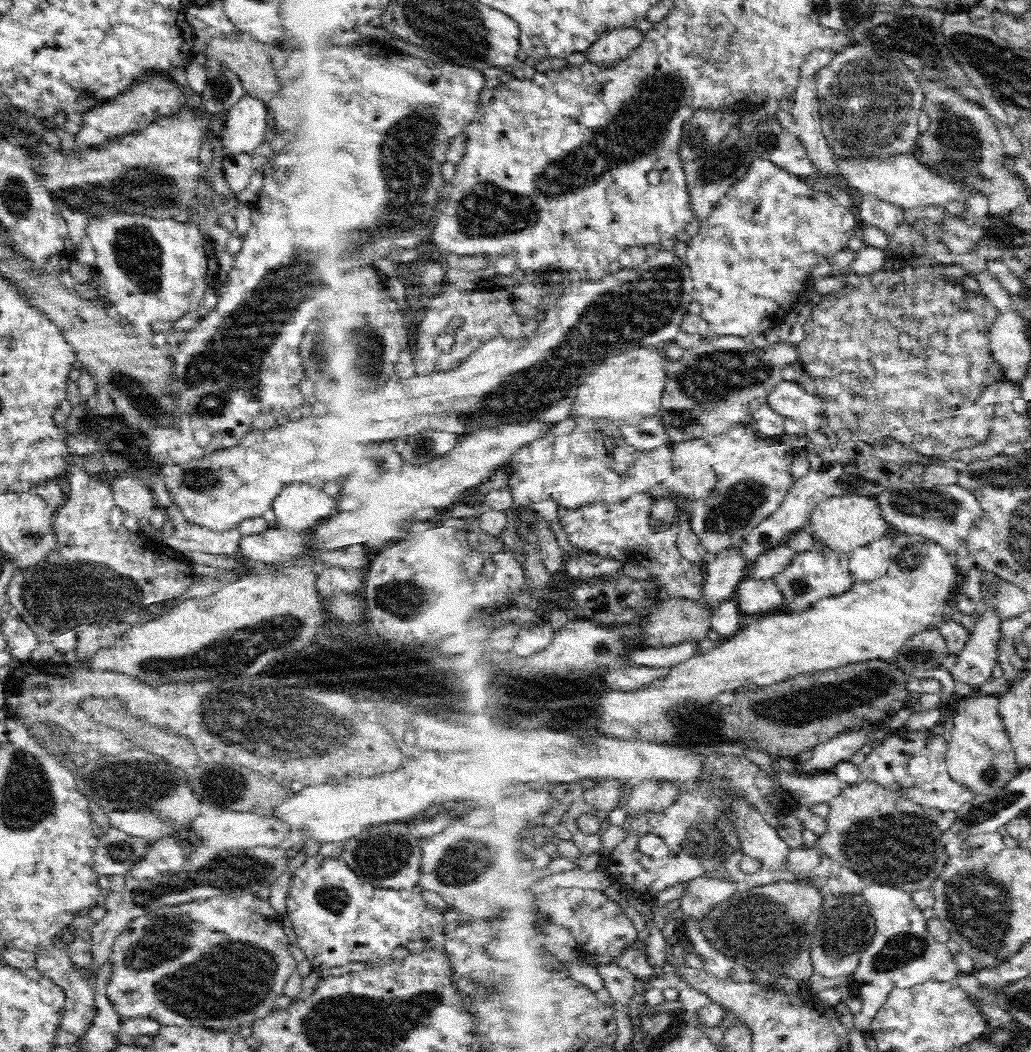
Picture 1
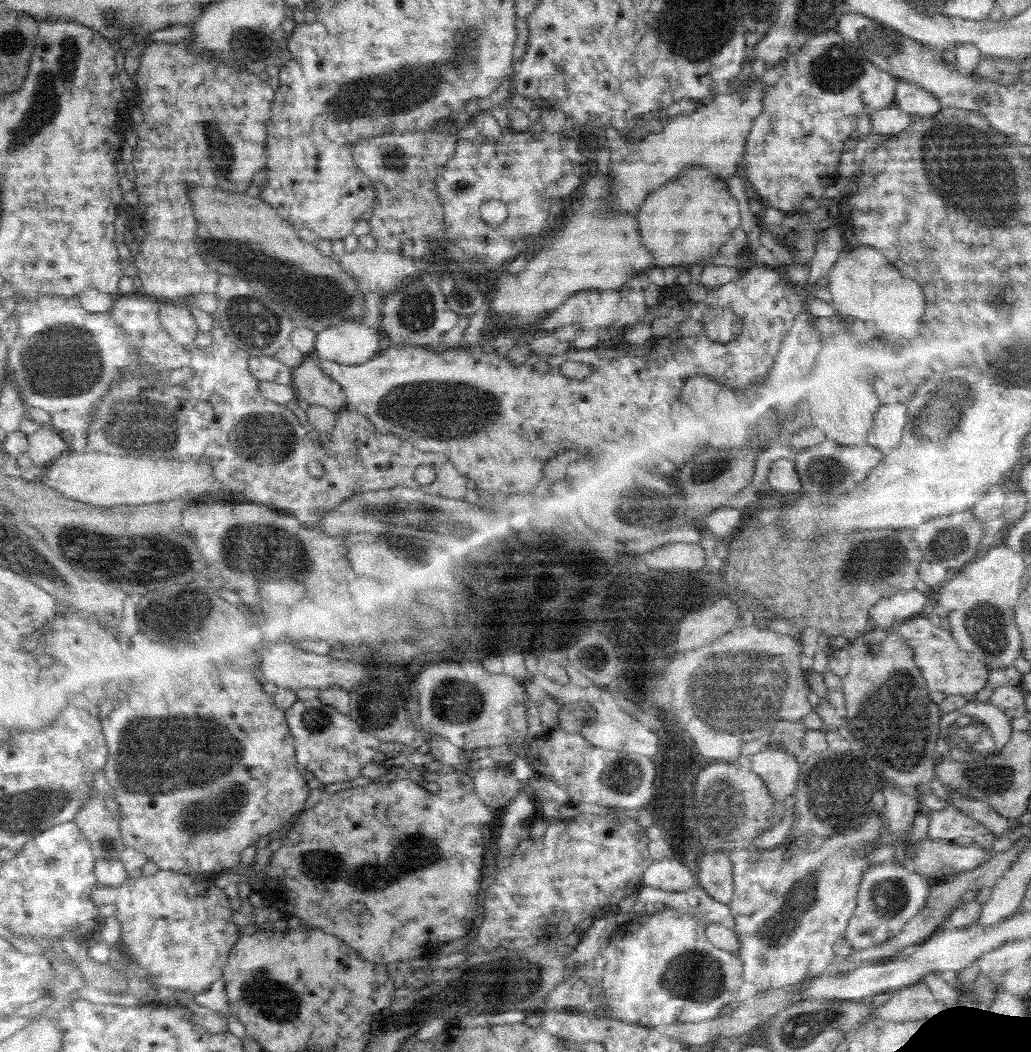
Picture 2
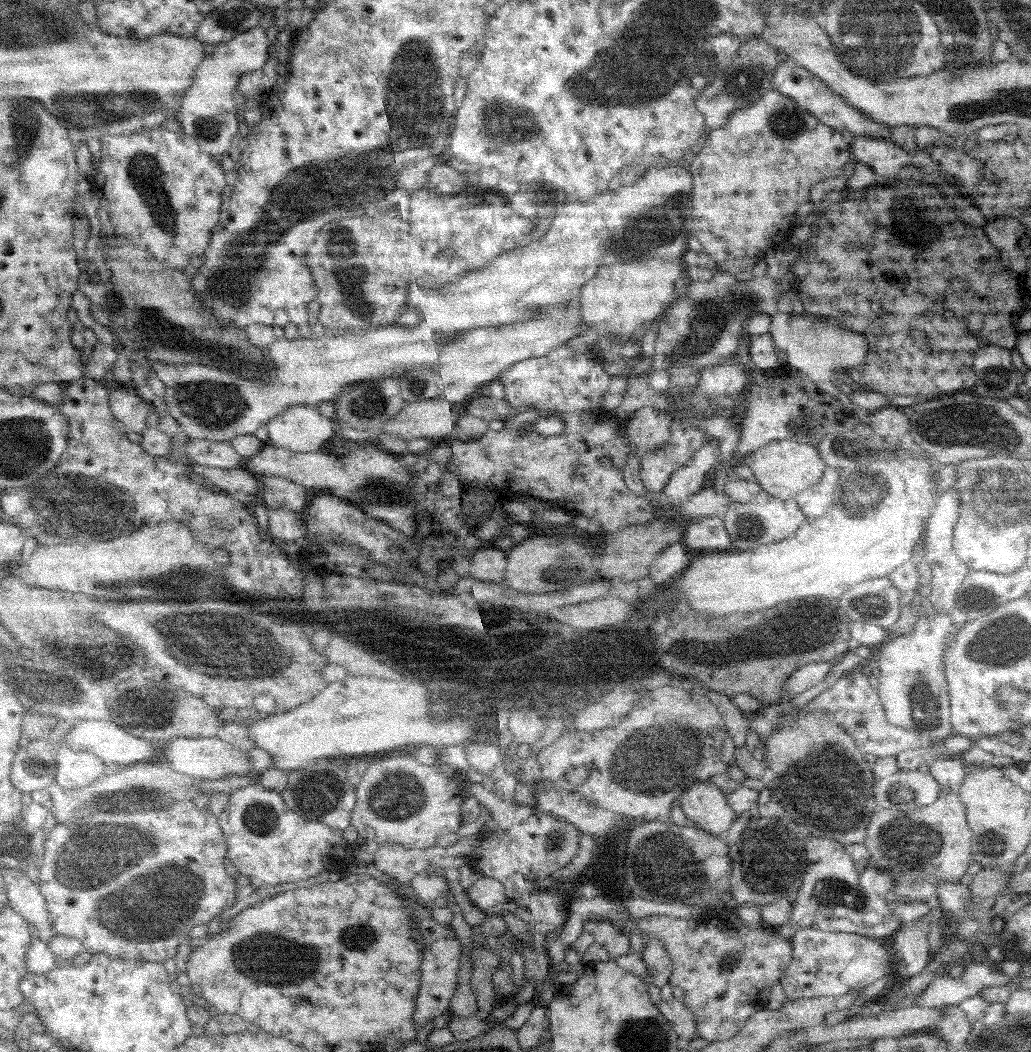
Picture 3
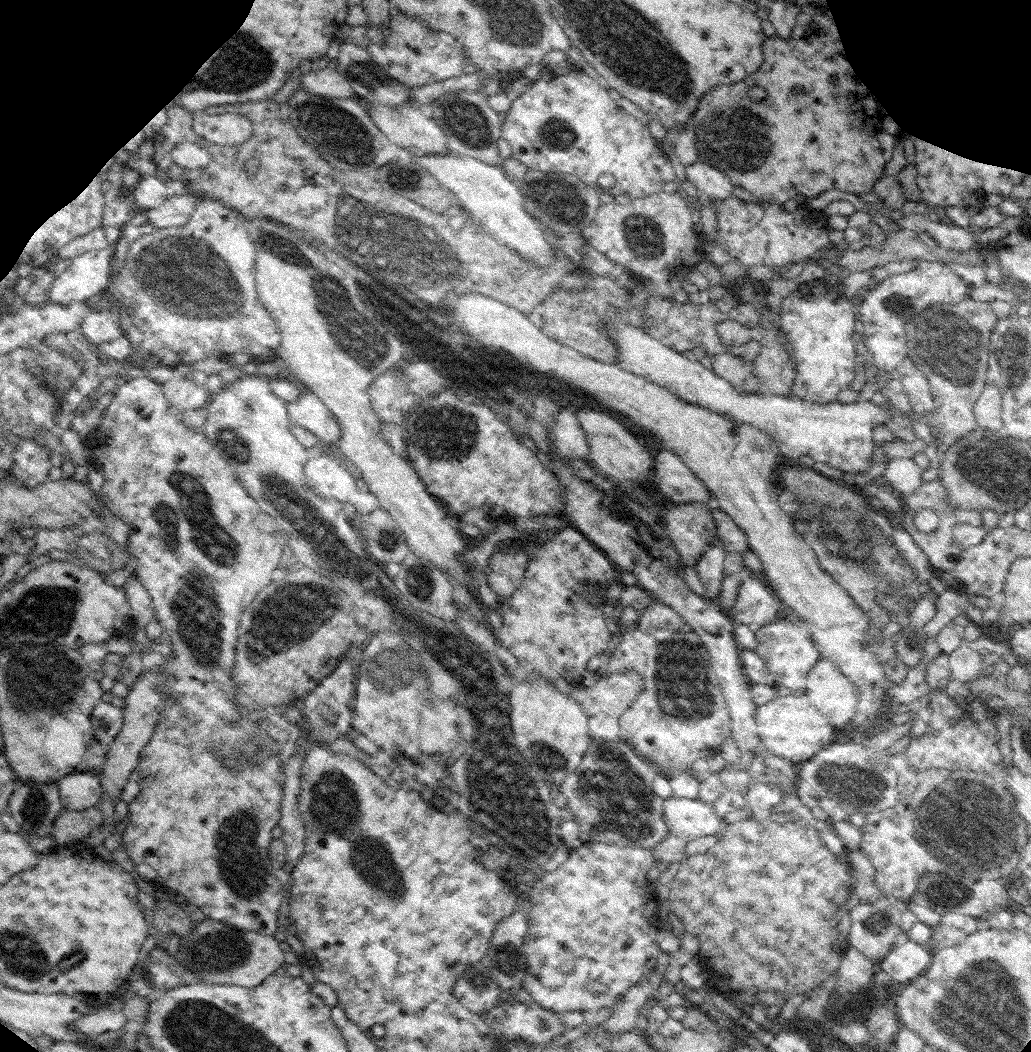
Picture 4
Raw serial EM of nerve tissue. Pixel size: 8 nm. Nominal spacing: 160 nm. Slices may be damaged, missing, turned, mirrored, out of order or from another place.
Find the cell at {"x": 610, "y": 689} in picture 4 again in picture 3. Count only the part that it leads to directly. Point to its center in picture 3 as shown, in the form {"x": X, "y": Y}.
{"x": 649, "y": 429}

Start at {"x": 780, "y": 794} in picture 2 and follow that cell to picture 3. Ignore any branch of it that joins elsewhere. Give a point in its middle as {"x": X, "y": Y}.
{"x": 708, "y": 808}

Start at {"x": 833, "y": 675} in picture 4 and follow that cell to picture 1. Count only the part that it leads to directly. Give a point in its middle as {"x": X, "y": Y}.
{"x": 872, "y": 562}

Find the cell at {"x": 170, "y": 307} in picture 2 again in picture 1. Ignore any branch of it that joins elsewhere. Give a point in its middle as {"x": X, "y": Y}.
{"x": 130, "y": 495}

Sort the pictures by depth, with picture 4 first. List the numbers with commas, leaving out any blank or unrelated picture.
4, 1, 3, 2

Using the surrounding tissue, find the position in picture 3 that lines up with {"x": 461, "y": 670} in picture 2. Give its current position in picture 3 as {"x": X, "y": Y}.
{"x": 403, "y": 760}

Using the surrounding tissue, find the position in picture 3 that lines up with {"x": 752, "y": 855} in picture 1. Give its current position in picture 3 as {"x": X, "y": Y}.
{"x": 679, "y": 796}

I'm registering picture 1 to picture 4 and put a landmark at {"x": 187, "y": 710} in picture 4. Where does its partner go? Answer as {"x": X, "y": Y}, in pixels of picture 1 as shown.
{"x": 304, "y": 235}

